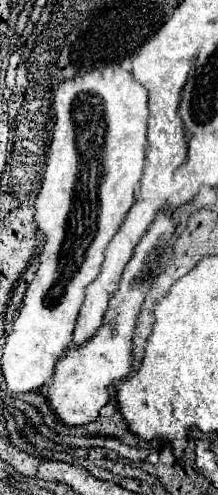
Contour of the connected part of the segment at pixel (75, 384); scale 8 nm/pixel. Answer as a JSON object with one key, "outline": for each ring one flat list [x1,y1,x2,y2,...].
{"outline":[[159,213,153,225,149,227,149,231,145,233,145,237,135,247,133,257,123,271,119,289,111,297,111,303,103,317,105,323,101,325,101,329,95,333,91,341,87,341,87,345,83,345,81,349,67,351,65,357,57,361,55,373,41,389,41,393,45,395,47,403,51,405,51,409,55,411,55,415,63,425,77,427,77,425,95,421,99,415,99,409,109,401,109,387,125,379,127,373,131,371,131,361,133,361,131,335,135,331,135,321,137,321,143,297,151,287,153,275,159,275,163,267,167,267,171,261,175,239,177,235,175,235,175,225,171,215]]}

